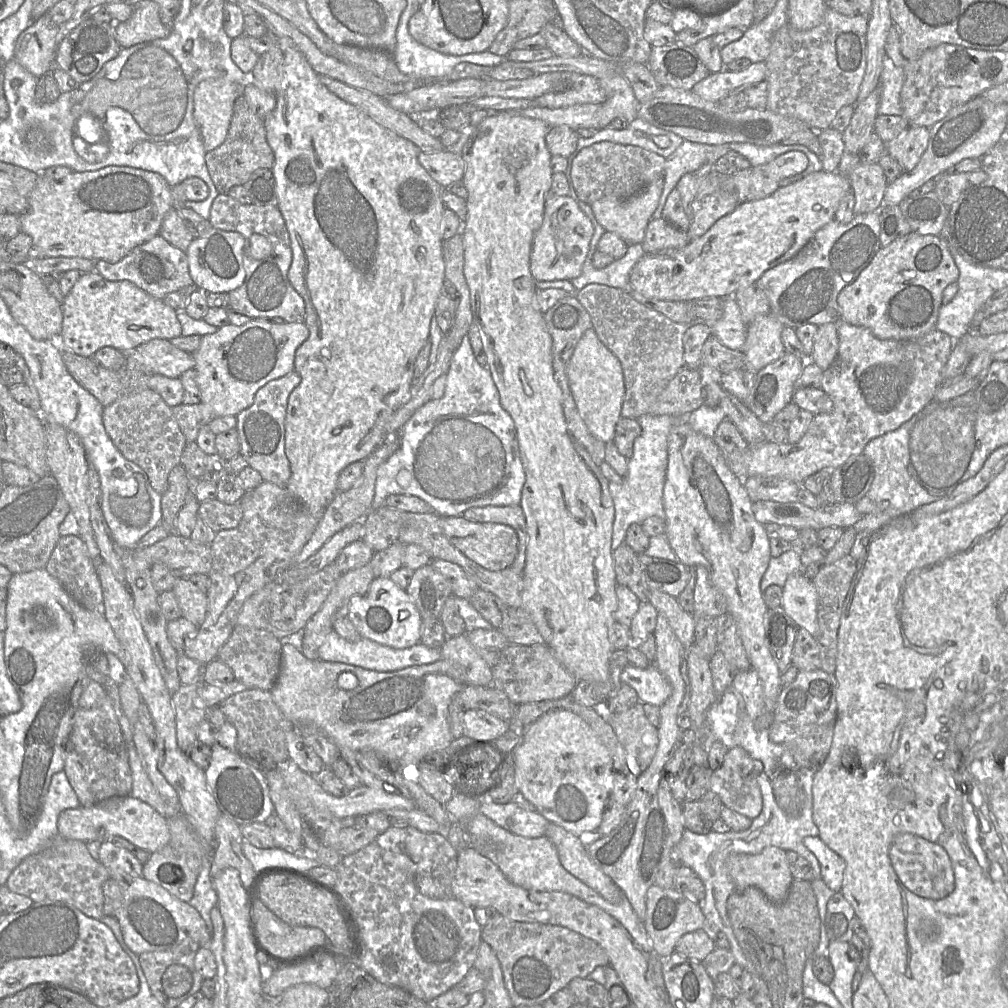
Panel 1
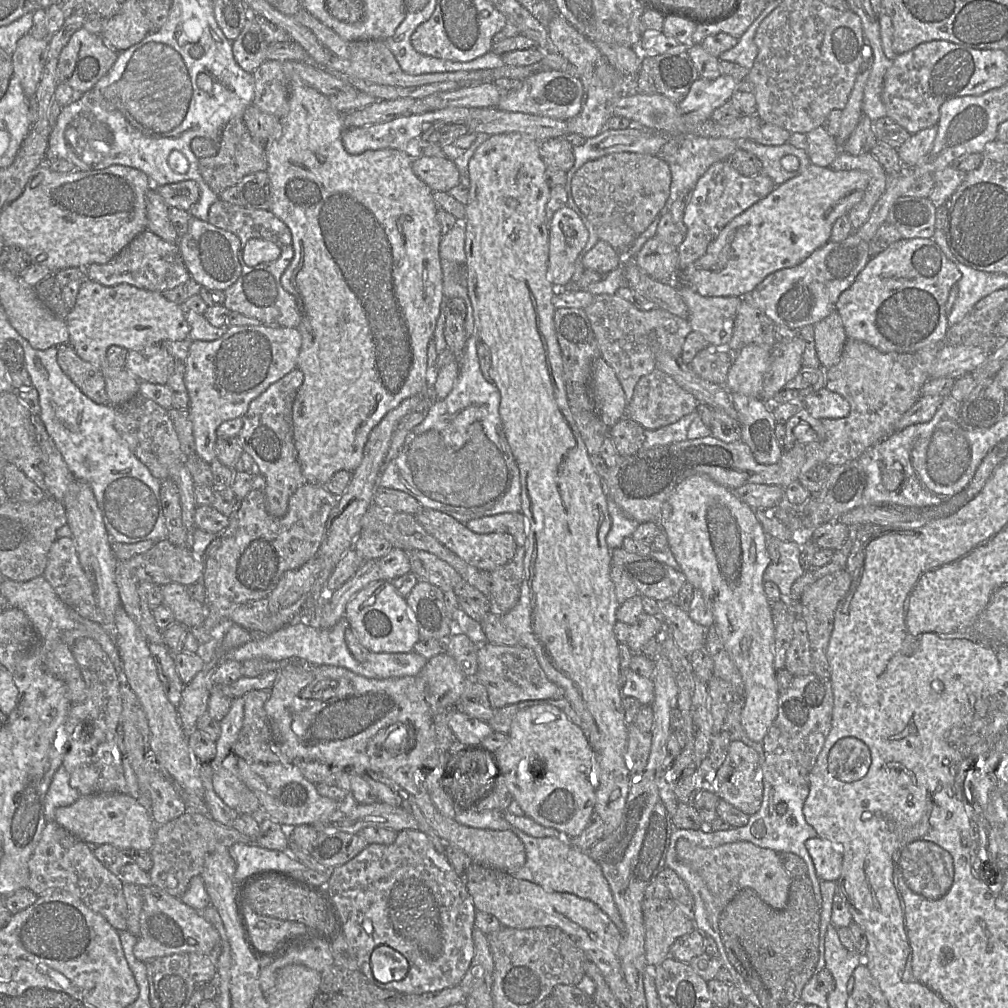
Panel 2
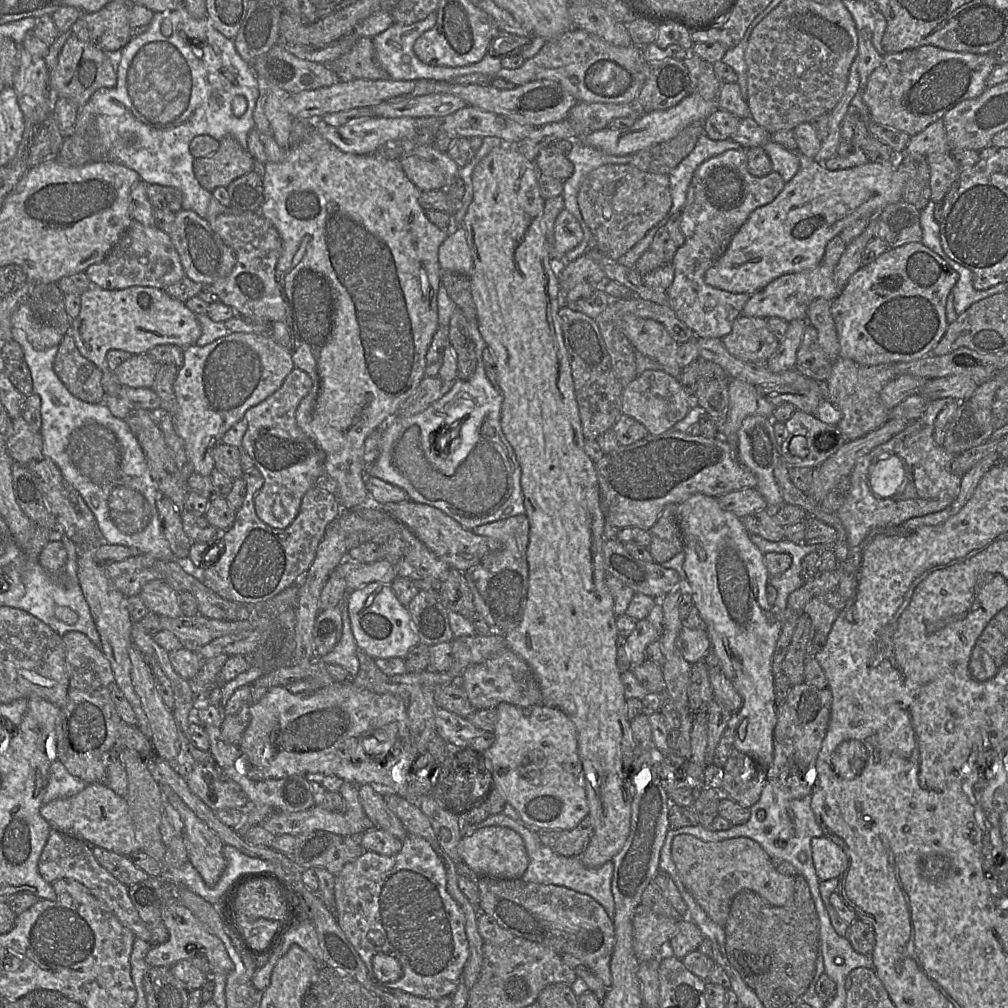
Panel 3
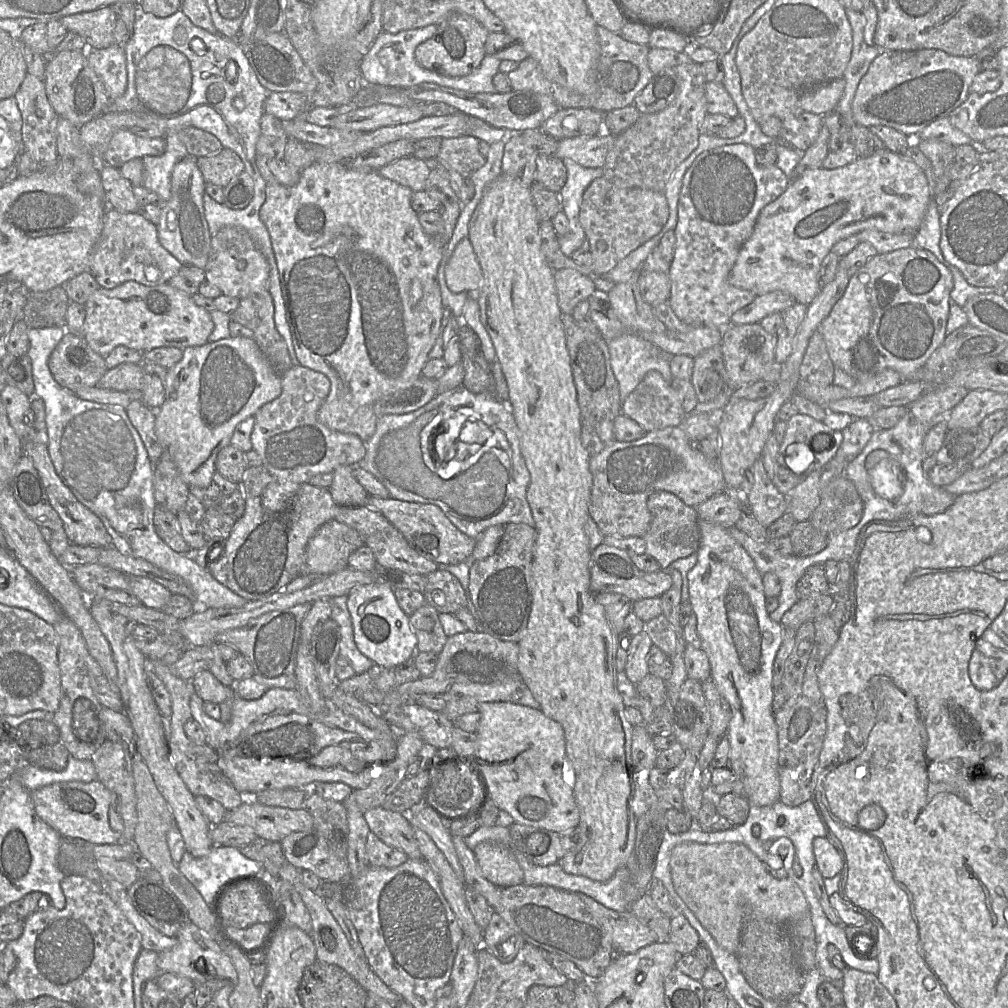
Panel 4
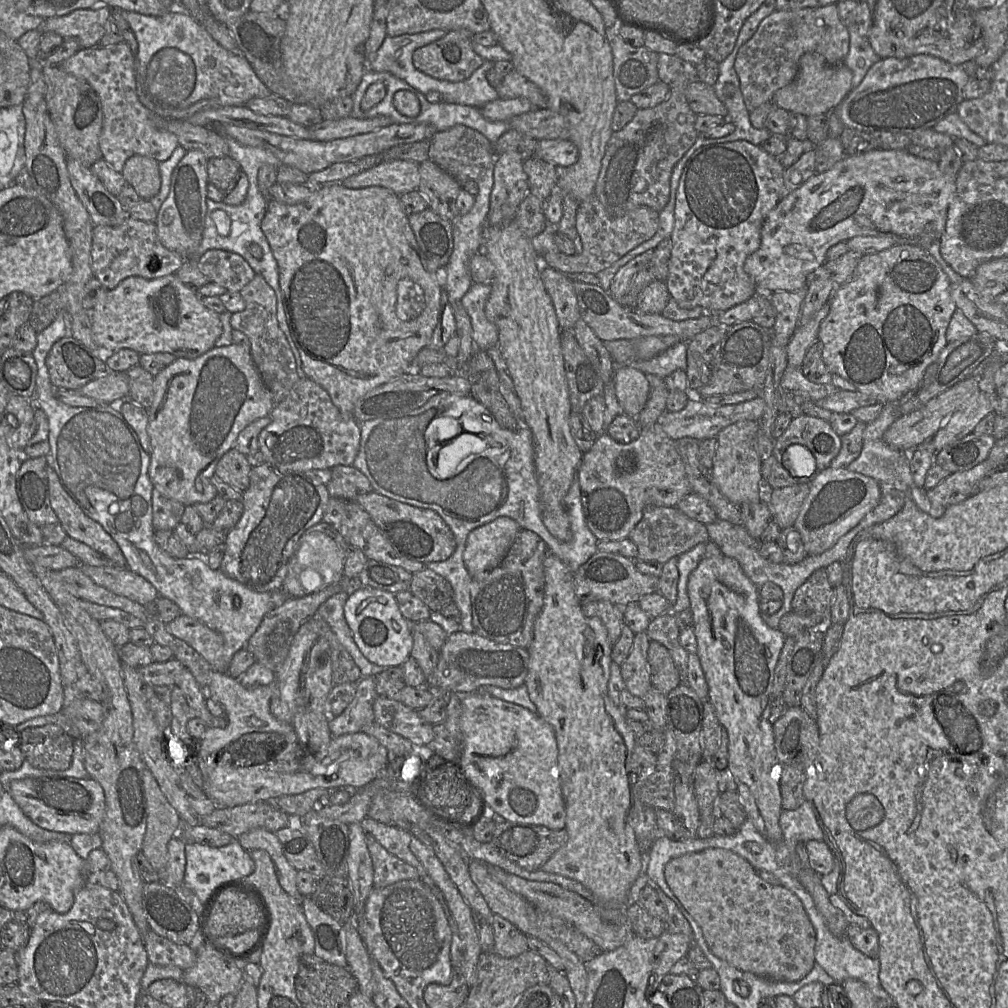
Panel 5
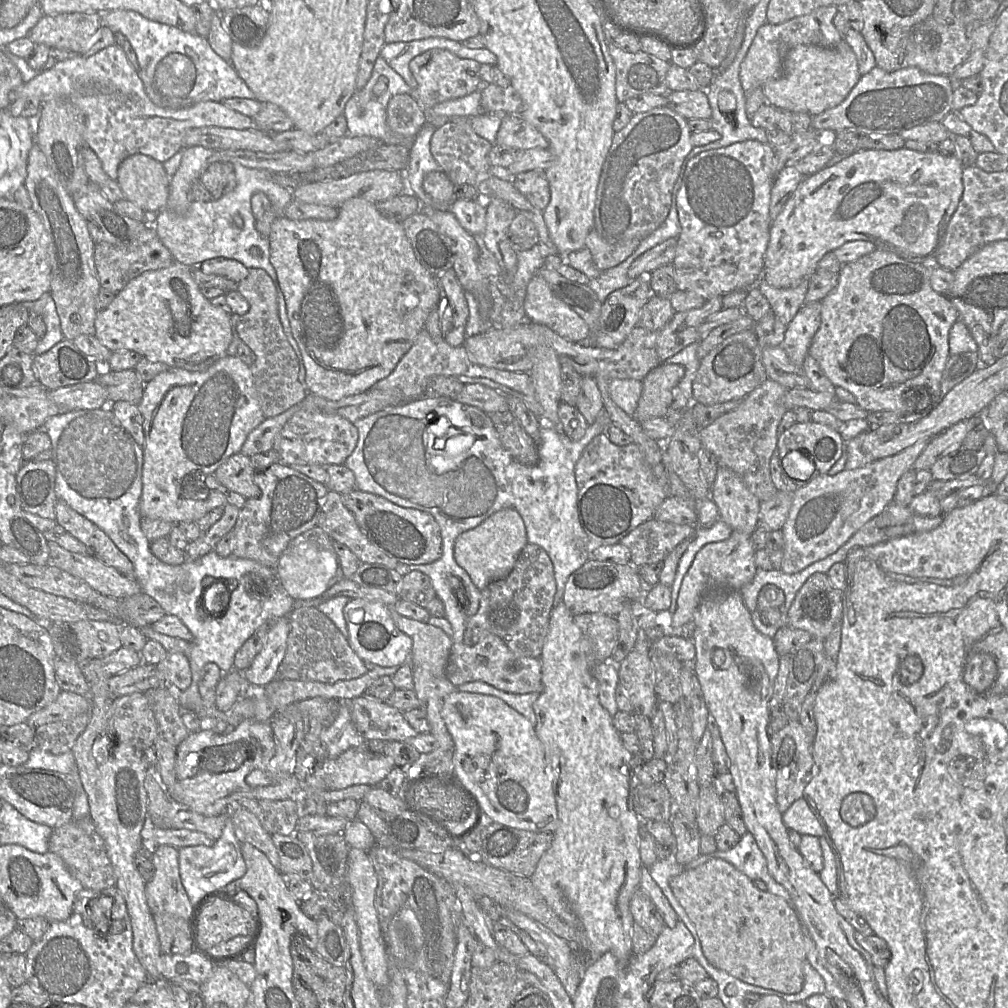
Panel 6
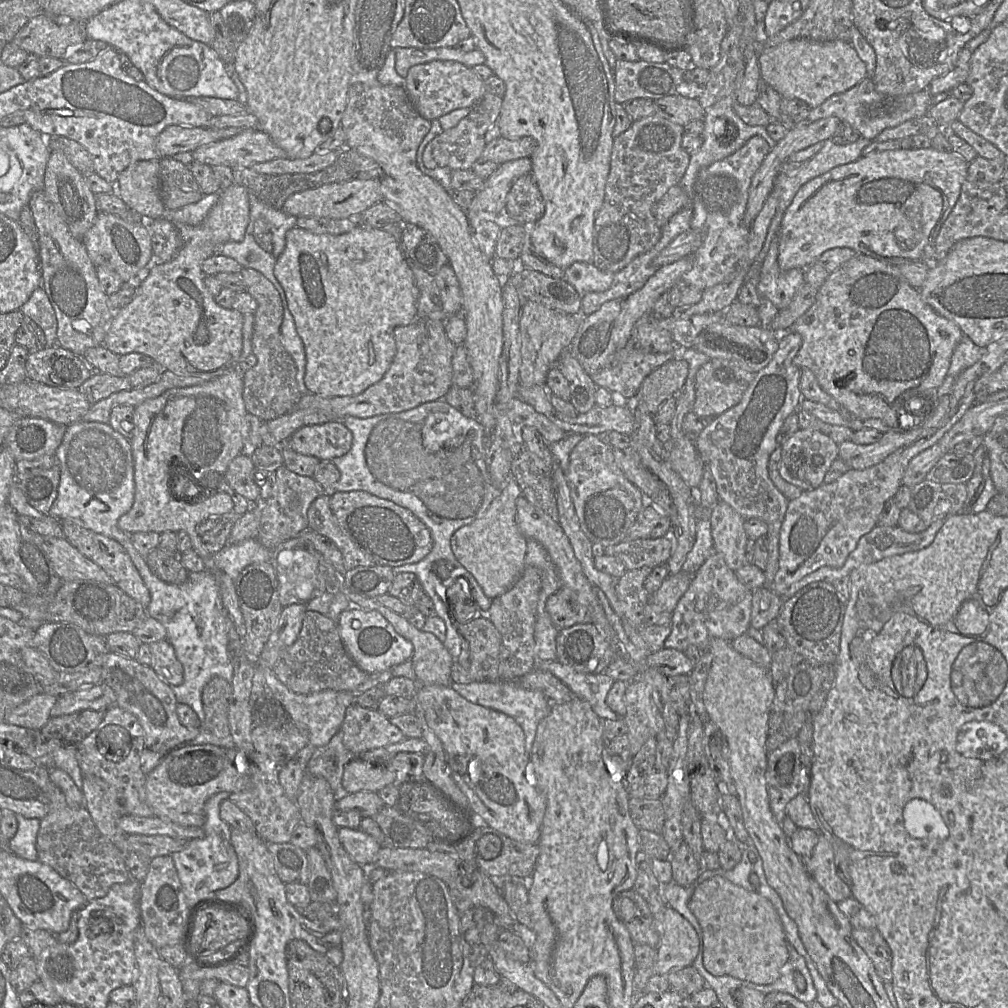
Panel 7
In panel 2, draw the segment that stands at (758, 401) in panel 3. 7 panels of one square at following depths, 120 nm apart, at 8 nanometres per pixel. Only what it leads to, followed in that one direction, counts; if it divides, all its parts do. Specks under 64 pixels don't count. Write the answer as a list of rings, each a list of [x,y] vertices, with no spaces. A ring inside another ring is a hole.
[[[750,344],[733,354],[725,387],[730,393],[761,397],[763,377],[770,365],[771,350]]]

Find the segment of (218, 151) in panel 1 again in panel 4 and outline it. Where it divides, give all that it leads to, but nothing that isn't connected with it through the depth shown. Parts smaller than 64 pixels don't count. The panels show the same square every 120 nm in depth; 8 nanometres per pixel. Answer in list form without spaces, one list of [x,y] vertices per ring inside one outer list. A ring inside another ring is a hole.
[[[228,148],[209,156],[199,157],[196,162],[206,184],[222,188],[245,171],[241,158]]]

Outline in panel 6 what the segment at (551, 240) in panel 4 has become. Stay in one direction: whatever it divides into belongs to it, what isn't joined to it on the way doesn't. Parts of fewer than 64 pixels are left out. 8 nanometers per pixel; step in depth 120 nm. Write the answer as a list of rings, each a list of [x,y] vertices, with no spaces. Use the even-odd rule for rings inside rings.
[[[592,229],[586,237],[585,245],[590,250],[596,267],[604,271],[624,261],[634,252],[641,241],[632,239],[623,244],[609,244],[595,229]]]

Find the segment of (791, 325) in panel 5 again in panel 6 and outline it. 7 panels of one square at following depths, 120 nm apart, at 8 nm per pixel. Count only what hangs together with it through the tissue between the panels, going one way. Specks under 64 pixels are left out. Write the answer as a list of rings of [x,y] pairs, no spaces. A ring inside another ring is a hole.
[[[762,278],[756,286],[768,300],[775,315],[783,324],[788,325],[798,310],[805,304],[808,282],[809,279],[805,278],[791,288],[774,288],[769,286]]]

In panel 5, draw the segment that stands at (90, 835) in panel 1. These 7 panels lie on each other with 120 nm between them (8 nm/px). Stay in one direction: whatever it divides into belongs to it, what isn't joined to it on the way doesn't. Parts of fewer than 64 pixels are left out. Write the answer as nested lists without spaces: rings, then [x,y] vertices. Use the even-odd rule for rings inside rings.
[[[39,777],[14,780],[8,791],[23,813],[37,826],[69,836],[99,833],[105,812],[105,794],[92,778]]]

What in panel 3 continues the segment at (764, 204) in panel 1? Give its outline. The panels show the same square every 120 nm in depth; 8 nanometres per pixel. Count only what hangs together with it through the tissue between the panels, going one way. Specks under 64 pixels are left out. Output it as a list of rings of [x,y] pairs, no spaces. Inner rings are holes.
[[[799,150],[795,153],[800,161],[797,173],[785,183],[772,202],[755,209],[749,215],[733,236],[725,253],[706,271],[706,284],[731,293],[752,295],[784,274],[814,269],[823,262],[826,245],[834,236],[854,221],[873,212],[880,213],[884,207],[902,198],[902,176],[896,171],[897,162],[892,164],[868,161],[852,168],[831,171]]]

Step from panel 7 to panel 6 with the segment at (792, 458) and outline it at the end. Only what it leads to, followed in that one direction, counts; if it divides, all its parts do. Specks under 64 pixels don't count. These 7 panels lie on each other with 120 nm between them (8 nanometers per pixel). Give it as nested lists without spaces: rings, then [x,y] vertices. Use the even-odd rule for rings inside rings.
[[[811,421],[795,422],[789,429],[778,436],[776,451],[779,460],[790,451],[800,451],[814,464],[815,470],[810,480],[795,480],[797,489],[806,486],[812,479],[825,475],[839,460],[844,449],[844,440],[839,432],[830,427]]]

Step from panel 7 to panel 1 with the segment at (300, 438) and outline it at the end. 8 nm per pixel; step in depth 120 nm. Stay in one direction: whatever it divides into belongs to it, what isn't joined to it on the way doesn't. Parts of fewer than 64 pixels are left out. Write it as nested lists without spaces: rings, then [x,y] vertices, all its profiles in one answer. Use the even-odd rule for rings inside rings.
[[[296,371],[268,382],[257,391],[252,405],[236,416],[239,455],[260,473],[265,482],[279,486],[285,486],[291,476],[290,463],[285,453],[285,418],[289,396],[300,382],[301,377]]]

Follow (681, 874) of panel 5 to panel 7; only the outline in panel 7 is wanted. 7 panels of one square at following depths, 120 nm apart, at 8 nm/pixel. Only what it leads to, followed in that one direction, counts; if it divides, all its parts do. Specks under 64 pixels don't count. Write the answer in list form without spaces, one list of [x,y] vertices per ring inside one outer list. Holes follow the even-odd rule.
[[[714,876],[698,884],[689,900],[689,909],[703,932],[703,965],[714,976],[731,976],[758,985],[774,983],[789,958],[788,941],[780,917],[765,897],[747,891],[723,876]]]

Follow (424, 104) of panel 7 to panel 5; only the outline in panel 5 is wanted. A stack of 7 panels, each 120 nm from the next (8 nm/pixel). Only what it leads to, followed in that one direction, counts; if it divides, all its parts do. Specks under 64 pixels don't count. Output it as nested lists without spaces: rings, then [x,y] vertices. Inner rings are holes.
[[[466,29],[450,30],[442,38],[415,50],[413,65],[438,80],[464,81],[484,61],[473,50],[473,35]]]

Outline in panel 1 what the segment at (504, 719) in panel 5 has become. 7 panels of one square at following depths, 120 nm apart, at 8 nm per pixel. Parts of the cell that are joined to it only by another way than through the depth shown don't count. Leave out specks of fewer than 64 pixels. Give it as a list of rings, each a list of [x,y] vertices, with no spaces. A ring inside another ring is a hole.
[[[554,710],[543,714],[521,736],[512,751],[518,791],[535,806],[538,813],[576,836],[598,830],[613,789],[613,760],[609,750],[579,715],[570,710]]]

